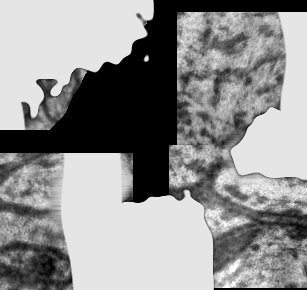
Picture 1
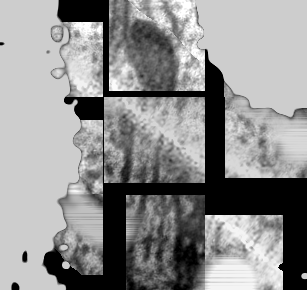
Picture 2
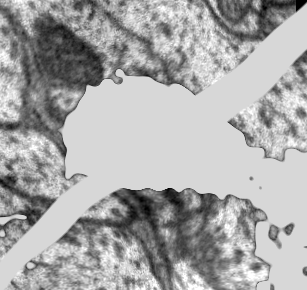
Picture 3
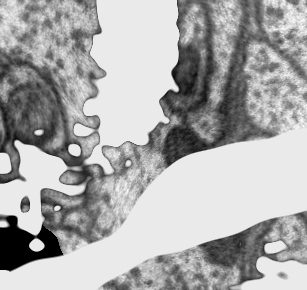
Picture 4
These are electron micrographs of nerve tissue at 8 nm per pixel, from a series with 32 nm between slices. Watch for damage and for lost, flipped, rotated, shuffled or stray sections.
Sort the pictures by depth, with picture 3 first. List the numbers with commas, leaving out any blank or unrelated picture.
3, 4, 2, 1

